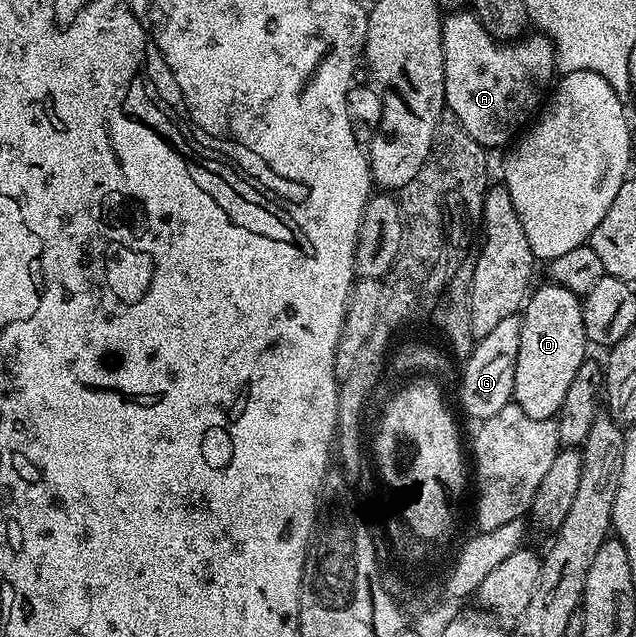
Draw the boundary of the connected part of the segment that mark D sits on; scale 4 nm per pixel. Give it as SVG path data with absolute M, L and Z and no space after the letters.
M545 284L533 291L524 303L521 311L522 327L520 328L520 352L516 352L516 368L514 369L513 405L524 408L526 418L554 418L564 404L564 396L568 396L568 388L572 385L572 376L580 368L582 362L587 361L588 341L584 330L584 316L582 315L583 299L568 288Z

